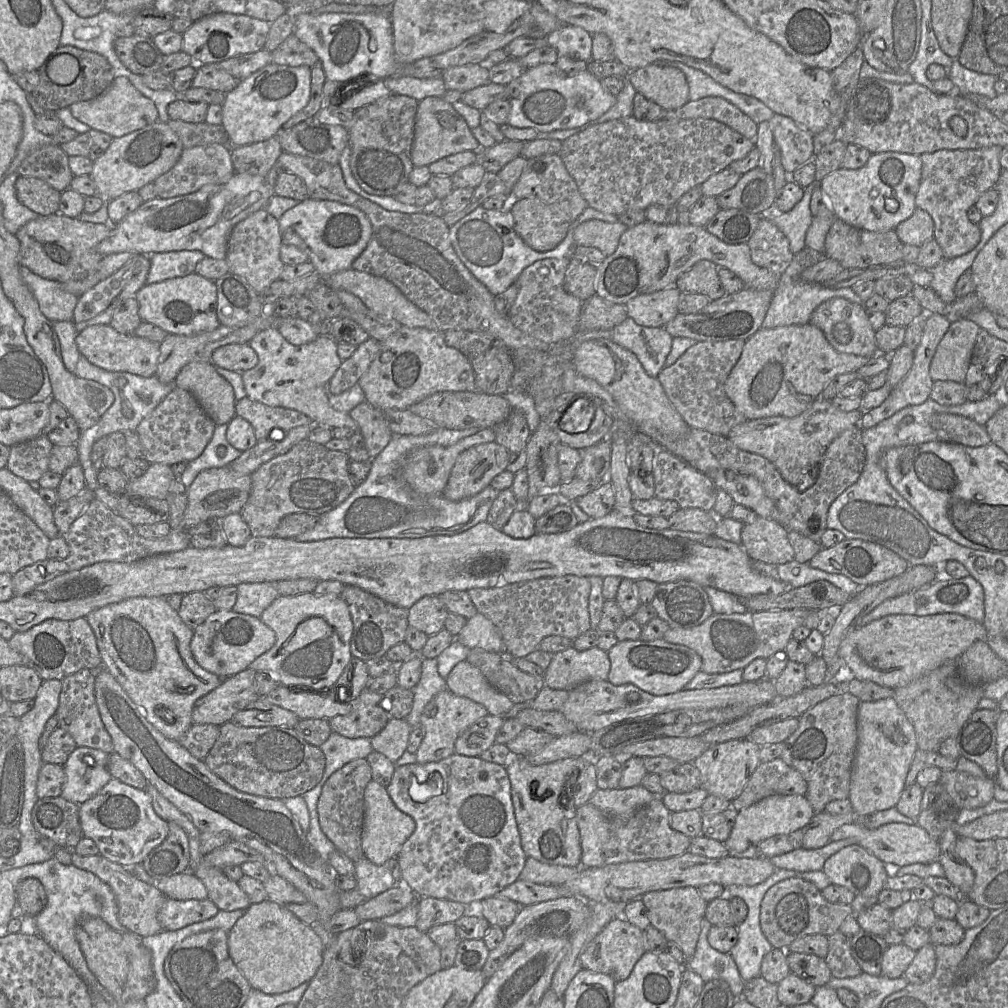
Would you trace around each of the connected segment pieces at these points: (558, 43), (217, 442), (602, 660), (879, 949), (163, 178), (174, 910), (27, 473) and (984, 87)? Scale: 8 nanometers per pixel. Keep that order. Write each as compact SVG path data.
M562 25L546 37L547 45L554 48L560 56L567 56L572 60L589 62L592 58L592 34L572 25Z
M227 424L217 425L210 442L202 454L188 462L187 467L180 477L181 482L189 487L196 476L203 470L218 468L228 465L238 458L242 452L228 442L226 438Z
M573 646L553 655L544 671L545 686L570 690L588 680L607 680L610 671L608 653L597 647L578 651Z
M860 930L850 937L851 955L862 971L873 976L880 976L881 963L889 945L878 935Z
M210 143L184 148L177 163L153 182L156 196L172 198L199 190L207 184L224 184L234 175L231 152L227 145Z
M166 898L157 918L162 930L178 930L187 925L214 917L219 912L217 905L208 899L176 900Z
M46 435L10 447L6 468L35 485L49 470L52 442Z
M957 60L947 69L947 78L954 84L955 92L959 95L978 94L988 98L997 96L994 84L998 77L971 71Z

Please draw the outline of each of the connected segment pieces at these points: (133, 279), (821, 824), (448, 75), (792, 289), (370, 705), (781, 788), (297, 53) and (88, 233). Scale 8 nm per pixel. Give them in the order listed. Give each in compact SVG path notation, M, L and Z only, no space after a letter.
M134 255L124 266L118 269L105 280L99 282L92 289L78 298L74 310L73 323L77 332L92 325L109 325L116 307L146 285L150 270L150 259L147 255Z
M854 811L845 814L833 815L827 812L815 813L811 821L803 828L804 849L816 849L825 846L831 840L833 832L844 824L850 824L857 819L865 817L856 816Z
M485 64L455 66L442 72L446 90L458 90L465 93L490 82L489 70Z
M807 247L801 252L794 255L791 263L786 270L780 275L779 283L774 291L769 309L765 315L761 328L772 329L788 325L801 325L809 322L812 312L823 302L834 298L841 297L851 302L863 304L860 297L851 287L832 289L825 287L823 284L805 282L801 279L802 271L817 262L822 255L810 253Z
M364 689L349 714L329 720L332 732L347 738L371 739L391 719L389 712L382 707L383 699L384 695Z
M781 758L761 762L755 769L742 793L731 801L731 807L740 811L772 795L804 795L807 782Z
M294 33L289 35L279 46L271 52L272 63L283 66L301 66L313 67L319 58L316 53Z
M59 213L39 216L27 222L15 234L20 242L19 263L34 274L63 283L92 270L103 257L97 252L98 244L113 231L113 226L85 222Z

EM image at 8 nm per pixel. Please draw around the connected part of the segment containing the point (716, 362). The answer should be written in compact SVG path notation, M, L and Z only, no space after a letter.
M743 339L698 341L674 364L663 367L658 374L657 378L671 404L690 428L727 437L734 426L747 420L725 393L725 382L739 360L744 345Z

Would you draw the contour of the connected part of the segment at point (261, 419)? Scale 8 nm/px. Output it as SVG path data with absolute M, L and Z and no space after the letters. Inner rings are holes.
M247 395L236 401L235 409L237 416L253 426L257 441L269 438L273 429L280 429L281 431L277 431L279 435L285 435L292 428L312 423L312 420L300 411L269 406L254 401Z

